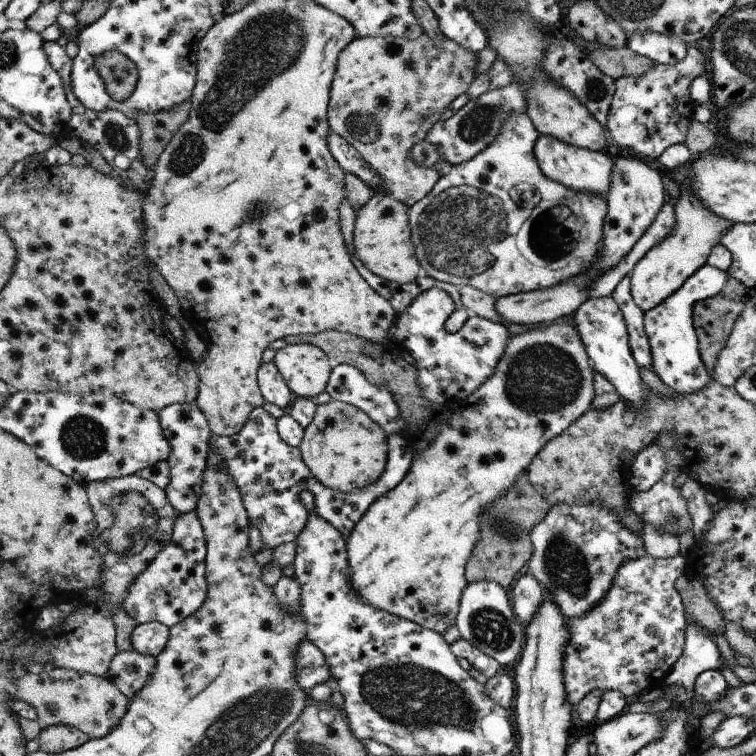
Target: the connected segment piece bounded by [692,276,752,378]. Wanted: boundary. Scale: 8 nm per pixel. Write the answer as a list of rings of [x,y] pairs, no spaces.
[[[729,276],[720,294],[702,300],[702,302],[696,302],[694,308],[692,308],[692,325],[696,329],[700,358],[702,358],[704,366],[706,366],[710,378],[714,378],[712,374],[714,374],[714,365],[716,364],[718,353],[726,346],[732,327],[736,324],[738,316],[746,308],[746,301],[751,295],[752,292],[742,282]]]

